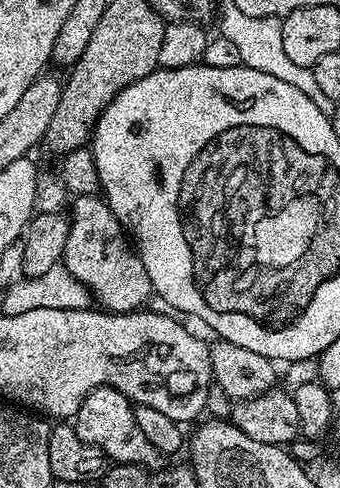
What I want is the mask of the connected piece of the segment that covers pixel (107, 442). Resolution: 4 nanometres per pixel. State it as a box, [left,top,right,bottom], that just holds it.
[73,387,160,469]

